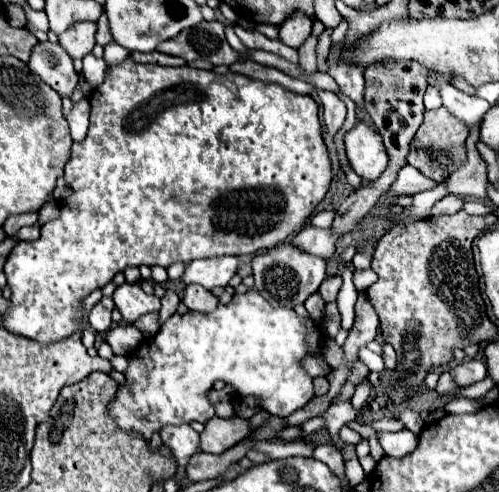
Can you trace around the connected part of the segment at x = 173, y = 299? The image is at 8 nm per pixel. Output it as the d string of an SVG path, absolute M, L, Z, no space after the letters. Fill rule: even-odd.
M166 290L166 294L160 298L160 302L162 302L162 308L160 308L160 324L164 324L176 312L176 308L180 304L180 298L172 290Z

